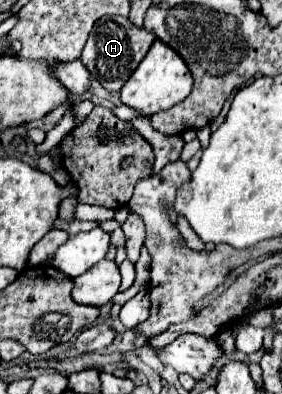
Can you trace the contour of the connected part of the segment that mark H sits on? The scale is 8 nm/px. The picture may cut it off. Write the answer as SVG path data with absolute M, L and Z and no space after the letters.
M103 16L101 20L95 22L93 32L89 34L89 40L79 60L91 72L91 76L103 84L103 88L111 92L119 92L123 84L129 80L129 76L135 72L139 62L149 52L153 40L155 40L153 32L145 28L137 28L125 16Z

